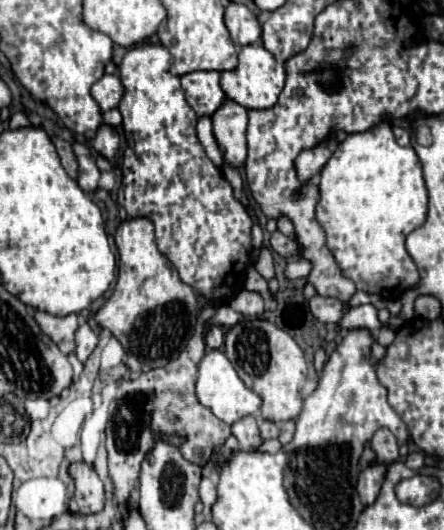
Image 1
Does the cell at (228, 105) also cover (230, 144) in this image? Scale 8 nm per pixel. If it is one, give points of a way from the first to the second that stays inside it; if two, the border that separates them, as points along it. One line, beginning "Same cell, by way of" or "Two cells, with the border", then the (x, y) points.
Same cell, by way of (222, 112), (228, 140)

